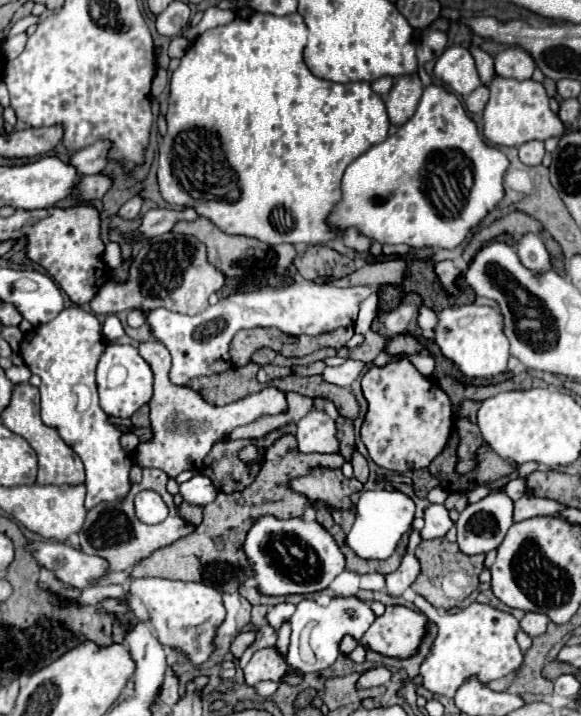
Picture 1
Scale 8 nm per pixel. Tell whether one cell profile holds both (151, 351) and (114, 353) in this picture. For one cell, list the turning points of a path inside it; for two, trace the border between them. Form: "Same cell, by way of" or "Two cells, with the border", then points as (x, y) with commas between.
Two cells, with the border (138, 348), (139, 354), (149, 363), (154, 374), (153, 398), (151, 398), (151, 403), (148, 405)

